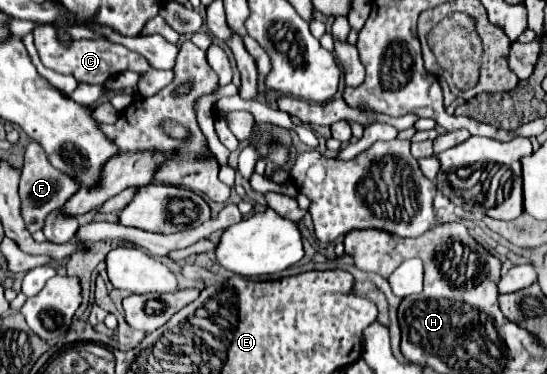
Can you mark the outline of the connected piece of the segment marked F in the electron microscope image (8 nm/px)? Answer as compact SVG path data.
M30 142L28 150L26 150L26 158L24 158L24 168L22 168L22 176L20 176L20 212L24 218L24 224L30 232L42 230L42 220L46 218L48 212L52 212L54 208L60 208L68 202L68 198L78 190L78 184L74 184L74 180L70 180L70 176L56 172L56 168L52 168L46 160L46 154L38 148L38 144Z

